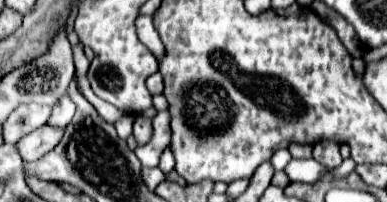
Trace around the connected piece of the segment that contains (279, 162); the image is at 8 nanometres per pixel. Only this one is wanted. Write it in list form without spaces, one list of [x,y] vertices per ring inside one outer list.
[[[278,149],[278,153],[274,153],[270,163],[276,171],[284,171],[284,167],[290,163],[290,159],[292,159],[292,155],[288,153],[288,149]]]

